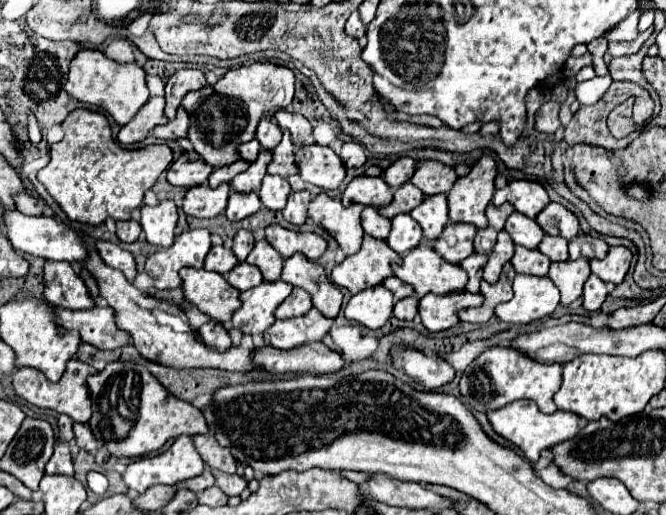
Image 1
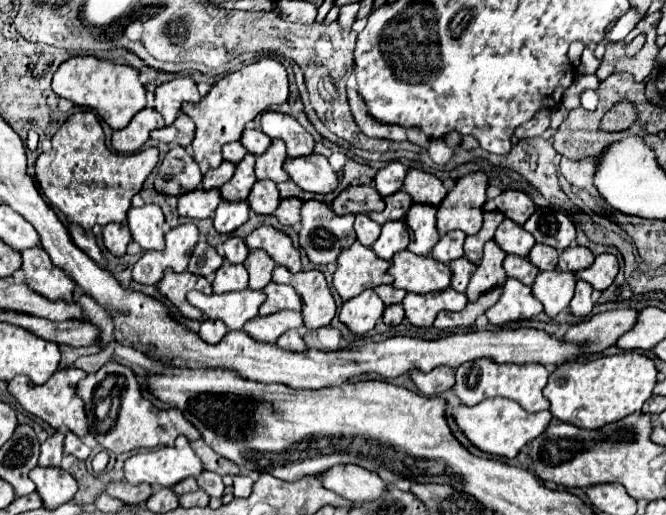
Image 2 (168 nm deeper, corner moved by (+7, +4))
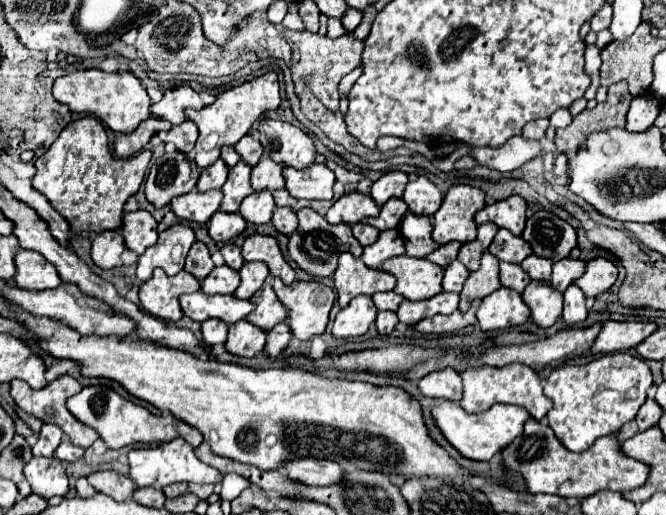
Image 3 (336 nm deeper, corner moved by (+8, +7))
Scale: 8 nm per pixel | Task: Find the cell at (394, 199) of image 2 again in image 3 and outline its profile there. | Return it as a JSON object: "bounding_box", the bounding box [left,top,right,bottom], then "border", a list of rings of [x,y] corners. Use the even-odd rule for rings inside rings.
{"bounding_box":[366,199,406,231],"border":[[[390,199],[386,205],[382,205],[380,215],[374,219],[366,219],[368,225],[374,225],[378,231],[386,229],[396,229],[402,223],[402,217],[406,213],[406,203],[402,199]]]}

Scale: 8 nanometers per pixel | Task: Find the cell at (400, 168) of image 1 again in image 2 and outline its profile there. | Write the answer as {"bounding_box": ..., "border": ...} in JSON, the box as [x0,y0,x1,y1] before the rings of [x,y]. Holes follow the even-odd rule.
{"bounding_box":[375,162,407,196],"border":[[[389,162],[375,176],[375,188],[377,188],[377,192],[381,196],[389,196],[389,194],[401,190],[405,174],[407,174],[407,170],[405,170],[405,166],[401,162]]]}

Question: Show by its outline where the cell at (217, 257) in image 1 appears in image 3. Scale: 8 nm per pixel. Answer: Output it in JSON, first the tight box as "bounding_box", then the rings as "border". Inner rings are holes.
{"bounding_box":[184,241,214,281],"border":[[[196,241],[196,243],[190,247],[188,255],[186,255],[184,271],[188,271],[190,275],[194,275],[194,277],[198,277],[198,279],[202,281],[204,277],[210,275],[212,269],[214,269],[214,263],[212,263],[212,259],[210,259],[208,247],[206,247],[204,243]]]}

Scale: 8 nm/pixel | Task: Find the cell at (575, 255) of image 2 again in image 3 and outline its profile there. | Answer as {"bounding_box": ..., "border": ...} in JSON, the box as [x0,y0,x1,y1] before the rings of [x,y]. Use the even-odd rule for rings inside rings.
{"bounding_box":[550,257,586,293],"border":[[[568,257],[564,261],[556,261],[554,269],[552,269],[550,285],[554,289],[558,289],[560,293],[564,293],[570,283],[574,283],[578,277],[582,277],[584,269],[586,269],[586,263],[580,261],[580,259],[570,259]]]}

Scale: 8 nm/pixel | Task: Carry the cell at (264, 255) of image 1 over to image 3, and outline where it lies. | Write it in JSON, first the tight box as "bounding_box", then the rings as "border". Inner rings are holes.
{"bounding_box":[234,261,268,299],"border":[[[260,261],[244,263],[244,267],[240,269],[240,279],[242,281],[240,281],[238,289],[234,291],[234,297],[238,297],[238,299],[250,299],[260,289],[260,285],[264,283],[266,277],[268,277],[268,269]]]}

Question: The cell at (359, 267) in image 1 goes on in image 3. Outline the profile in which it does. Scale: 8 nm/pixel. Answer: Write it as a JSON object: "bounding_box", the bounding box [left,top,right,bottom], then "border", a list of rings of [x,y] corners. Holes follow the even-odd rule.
{"bounding_box":[334,253,396,307],"border":[[[350,253],[340,255],[338,269],[334,273],[334,287],[340,307],[346,307],[358,295],[374,295],[378,291],[392,291],[396,279],[390,273],[368,269],[360,259]]]}

